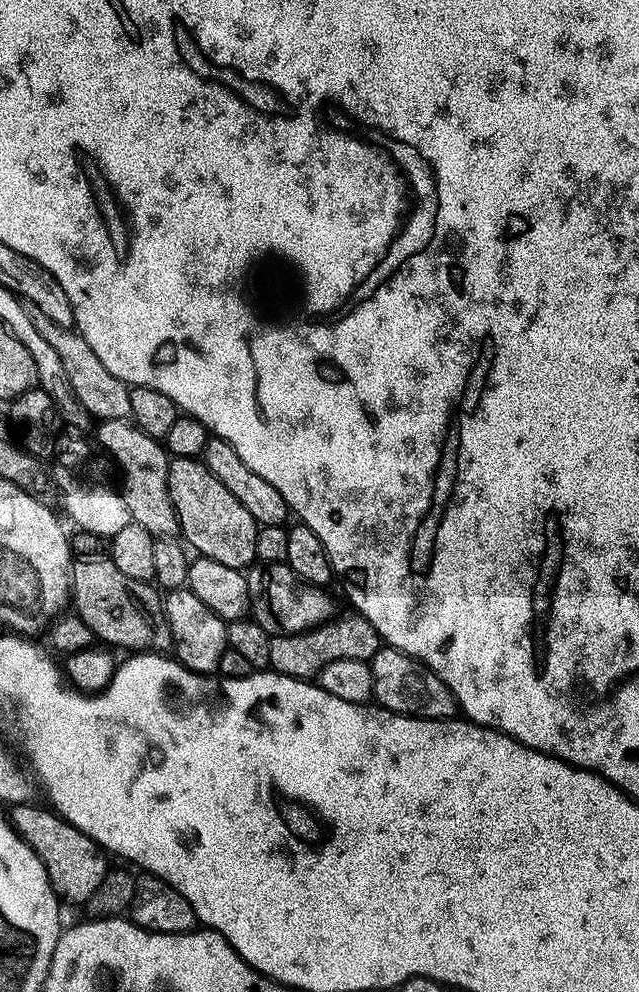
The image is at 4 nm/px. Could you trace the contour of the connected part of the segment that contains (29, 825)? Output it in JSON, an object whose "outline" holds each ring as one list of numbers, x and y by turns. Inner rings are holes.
{"outline":[[34,802,11,805,12,829,19,834,20,839,30,845,34,854,38,854,38,858,44,863,48,880,57,897,64,902,69,900,72,904,87,905,94,890,102,886,102,878,106,878,110,870,109,857,100,845,95,844,86,834,82,834,82,830,78,830,69,820,62,819,51,807,37,806]]}

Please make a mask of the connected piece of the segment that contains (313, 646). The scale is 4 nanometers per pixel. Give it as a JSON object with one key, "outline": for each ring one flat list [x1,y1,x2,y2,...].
{"outline":[[351,614,342,620,333,619,321,624,310,632,299,632,293,636,272,636,270,642,270,668,273,672,281,672,284,676,292,676,296,680,311,681,319,677,320,671,330,662,338,662,342,658,371,661,372,655,382,647,380,635,370,626,365,616]]}

